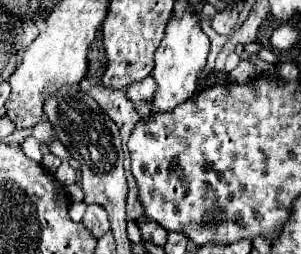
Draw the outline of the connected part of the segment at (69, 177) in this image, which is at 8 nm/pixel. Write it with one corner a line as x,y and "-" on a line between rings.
62,163
62,165
58,167
58,171
56,171
56,179
58,179
60,183
64,183
64,185
76,183
76,177
78,177
78,173
76,173
68,163

